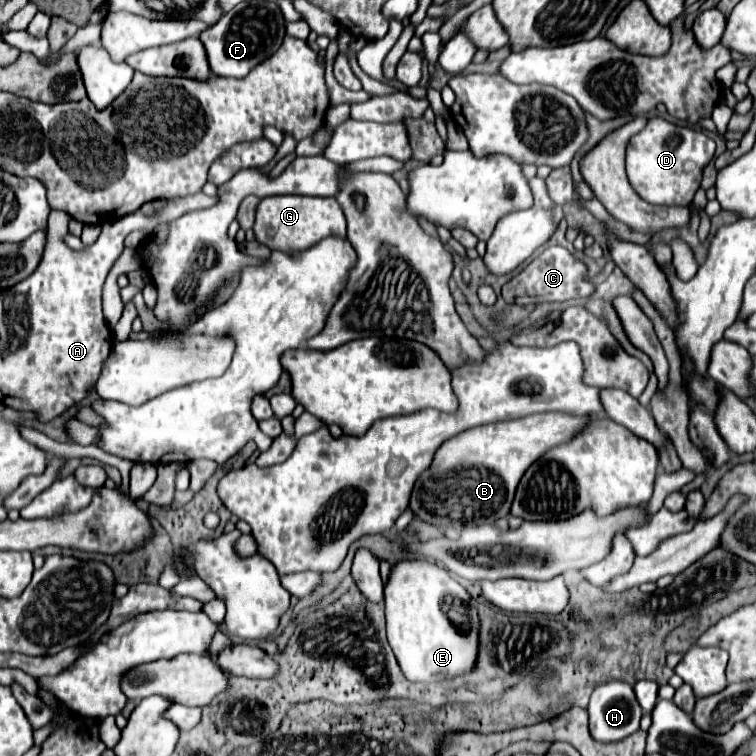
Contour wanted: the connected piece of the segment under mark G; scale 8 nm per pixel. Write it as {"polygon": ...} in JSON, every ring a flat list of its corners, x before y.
{"polygon":[[269,196,259,202,257,220,255,220,255,236,261,244,271,250,279,250,285,254,295,254,309,250,317,242,329,236,347,238,345,216,335,198,319,198,319,196]]}

